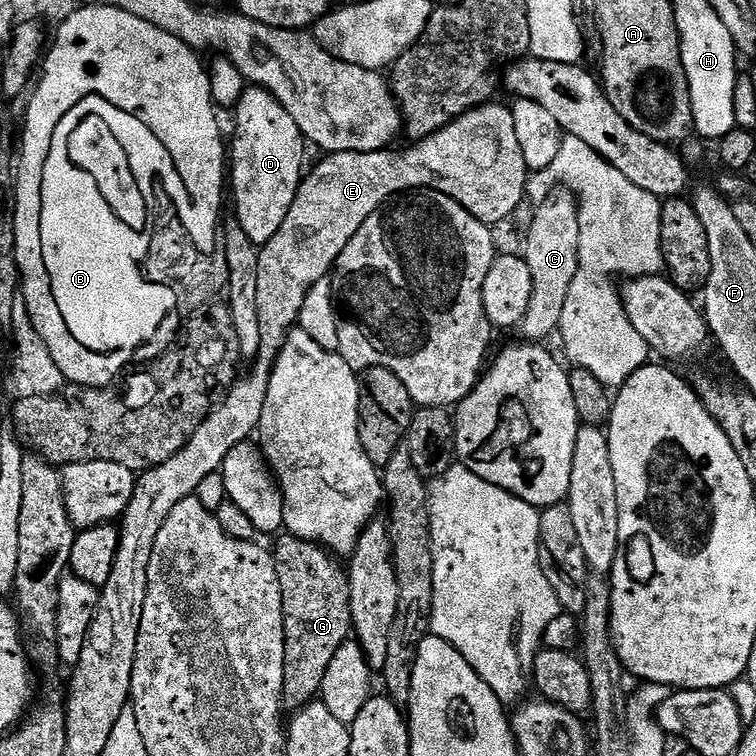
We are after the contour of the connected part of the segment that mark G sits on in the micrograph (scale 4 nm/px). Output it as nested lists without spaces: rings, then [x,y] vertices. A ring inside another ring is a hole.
[[[281,535],[274,547],[274,559],[278,570],[278,582],[282,590],[282,614],[284,615],[284,706],[288,710],[299,710],[313,703],[319,697],[320,687],[326,678],[326,669],[334,659],[334,654],[343,644],[349,643],[352,631],[352,611],[350,610],[350,586],[348,574],[343,564],[327,548],[312,544],[297,536]]]

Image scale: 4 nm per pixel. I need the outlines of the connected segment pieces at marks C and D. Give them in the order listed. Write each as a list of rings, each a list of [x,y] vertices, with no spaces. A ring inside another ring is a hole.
[[[560,190],[549,195],[539,205],[524,240],[522,255],[526,266],[530,266],[532,293],[530,306],[526,310],[526,318],[518,326],[518,332],[528,342],[544,342],[548,335],[555,333],[560,326],[562,306],[566,306],[566,298],[570,294],[570,282],[574,282],[574,274],[578,274],[578,214],[580,209],[573,193]]]
[[[259,86],[247,87],[240,96],[240,100],[234,110],[236,115],[236,128],[234,140],[230,142],[230,190],[234,192],[236,211],[234,216],[239,226],[253,245],[257,248],[264,247],[268,241],[272,241],[275,234],[286,220],[290,212],[300,182],[304,177],[304,148],[306,141],[294,118],[268,91]]]

